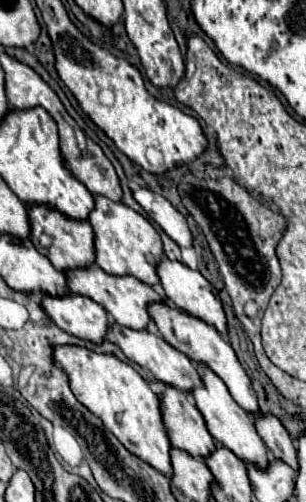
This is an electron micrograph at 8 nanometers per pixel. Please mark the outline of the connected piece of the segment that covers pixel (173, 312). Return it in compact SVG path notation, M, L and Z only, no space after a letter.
M156 302L154 306L150 306L150 316L154 320L154 324L158 326L160 334L164 336L164 340L168 344L172 344L176 350L184 352L190 360L194 362L200 362L200 364L206 364L218 378L224 380L224 384L228 386L232 398L252 416L258 416L260 414L260 406L258 406L258 398L252 390L252 384L250 384L250 378L248 374L244 372L242 364L238 362L234 350L230 344L226 344L226 340L206 322L198 320L198 318L192 318L188 316L186 312L174 308L174 306L168 306L168 302Z

